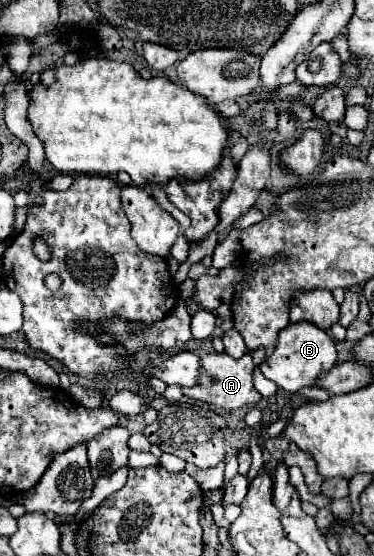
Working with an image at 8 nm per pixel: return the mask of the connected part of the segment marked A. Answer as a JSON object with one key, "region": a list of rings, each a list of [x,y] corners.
{"region":[[[257,348],[253,352],[247,352],[239,360],[231,358],[229,354],[205,354],[201,356],[201,374],[195,386],[183,388],[183,394],[189,398],[197,398],[201,402],[225,408],[225,410],[235,410],[241,406],[255,406],[261,400],[261,394],[253,386],[253,370],[265,360],[265,350]]]}

